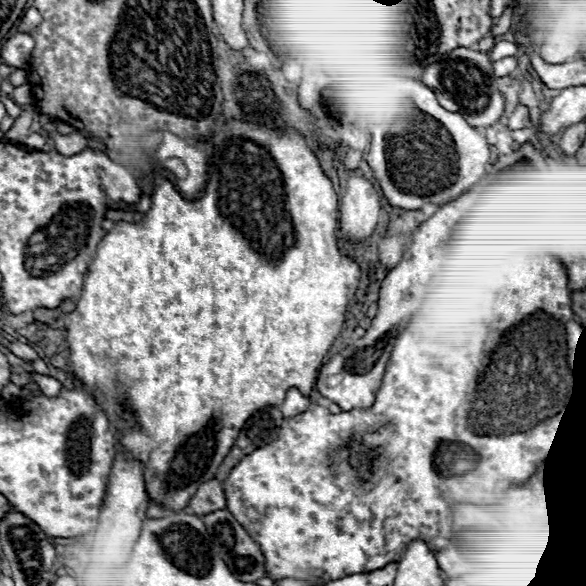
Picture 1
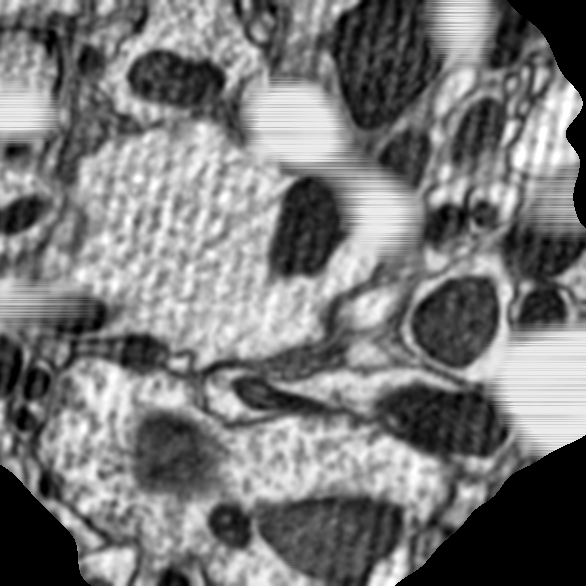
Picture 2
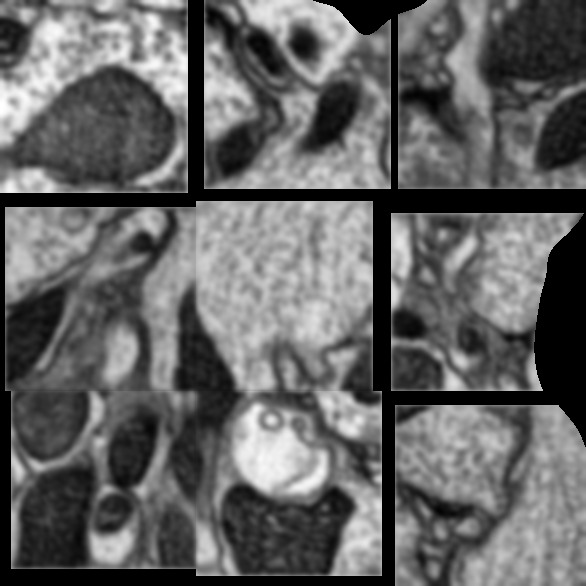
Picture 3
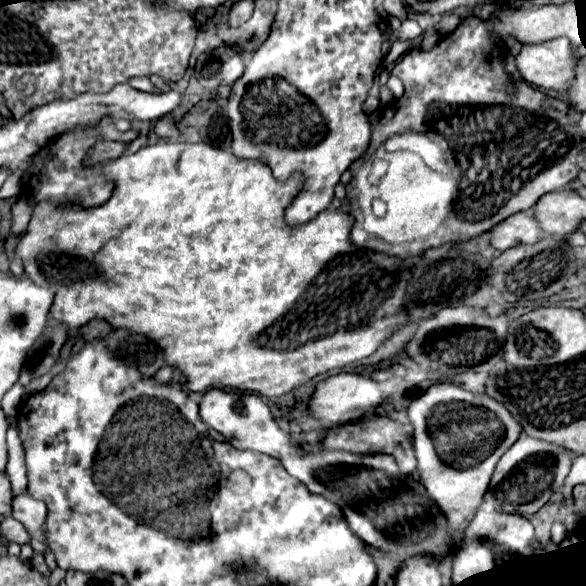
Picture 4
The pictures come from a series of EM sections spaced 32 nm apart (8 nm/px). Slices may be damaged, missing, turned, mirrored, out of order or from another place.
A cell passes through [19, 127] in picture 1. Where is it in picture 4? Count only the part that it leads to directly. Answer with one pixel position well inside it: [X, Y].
[409, 30]

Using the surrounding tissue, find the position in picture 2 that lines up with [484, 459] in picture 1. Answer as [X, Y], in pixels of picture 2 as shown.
[247, 550]

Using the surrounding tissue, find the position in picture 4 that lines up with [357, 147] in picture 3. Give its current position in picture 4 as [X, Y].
[96, 235]

